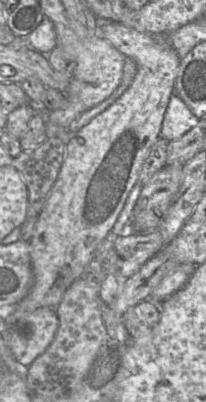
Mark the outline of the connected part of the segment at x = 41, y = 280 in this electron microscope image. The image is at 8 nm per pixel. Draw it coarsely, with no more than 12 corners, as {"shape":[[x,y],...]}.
{"shape":[[99,21],[137,71],[69,137],[16,305],[56,310],[160,137],[181,59]]}

